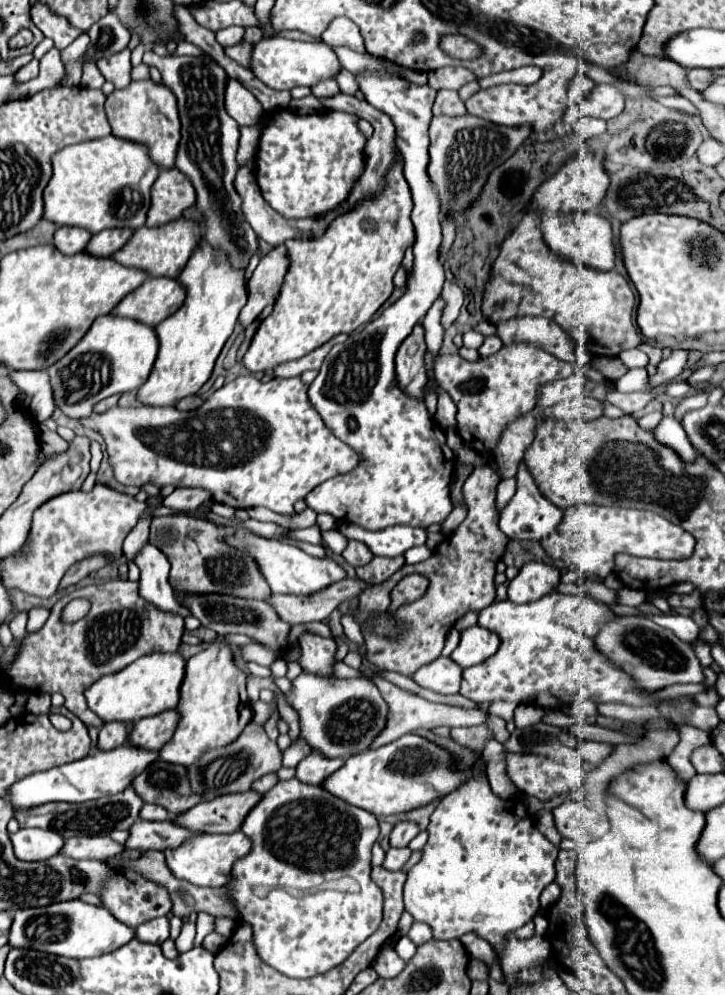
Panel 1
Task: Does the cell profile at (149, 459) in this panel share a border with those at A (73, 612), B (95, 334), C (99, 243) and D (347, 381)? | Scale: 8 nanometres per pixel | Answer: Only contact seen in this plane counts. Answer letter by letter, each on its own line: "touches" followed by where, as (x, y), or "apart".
A: apart
B: touches (87, 416)
C: apart
D: touches (336, 438)

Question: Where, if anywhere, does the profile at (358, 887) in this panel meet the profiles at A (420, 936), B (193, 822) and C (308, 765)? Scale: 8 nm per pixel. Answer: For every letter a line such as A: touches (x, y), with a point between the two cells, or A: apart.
A: apart
B: touches (250, 811)
C: touches (307, 782)

